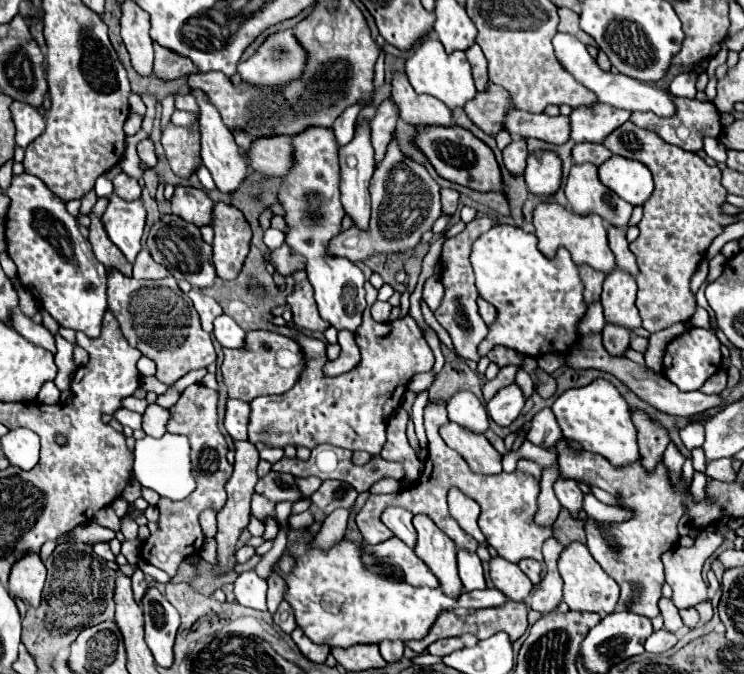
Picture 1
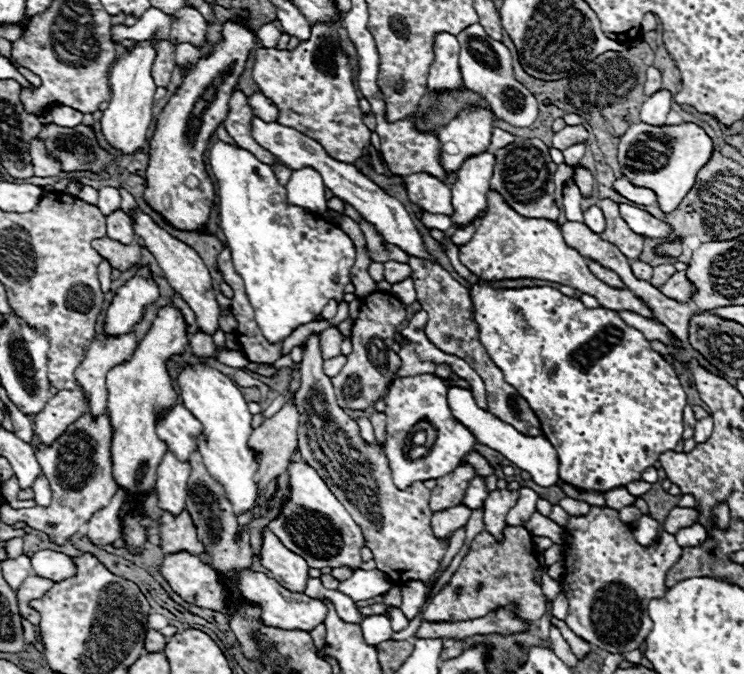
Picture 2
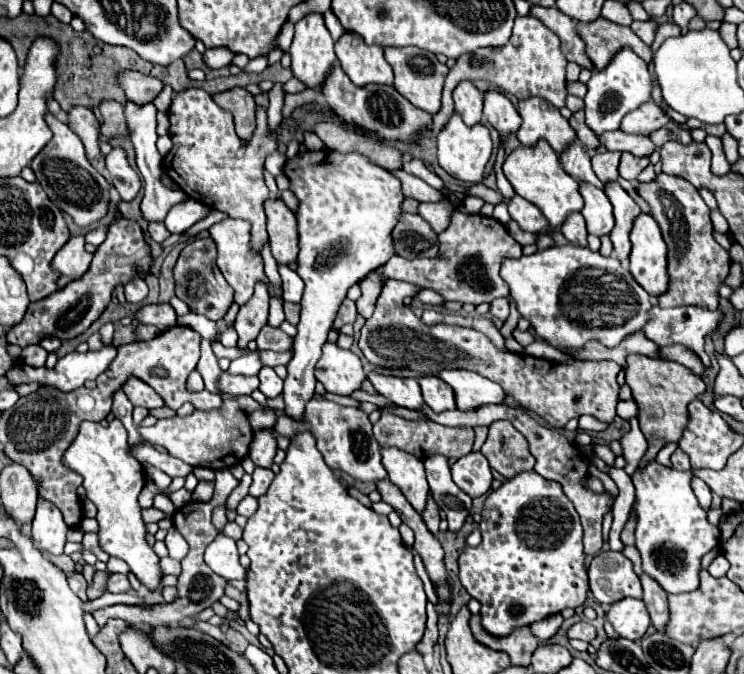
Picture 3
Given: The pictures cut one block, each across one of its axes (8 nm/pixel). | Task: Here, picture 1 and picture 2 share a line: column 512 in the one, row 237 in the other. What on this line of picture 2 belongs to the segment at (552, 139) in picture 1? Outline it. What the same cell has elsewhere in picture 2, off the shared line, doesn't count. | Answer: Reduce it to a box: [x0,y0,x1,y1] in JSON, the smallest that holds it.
[106,210,136,244]

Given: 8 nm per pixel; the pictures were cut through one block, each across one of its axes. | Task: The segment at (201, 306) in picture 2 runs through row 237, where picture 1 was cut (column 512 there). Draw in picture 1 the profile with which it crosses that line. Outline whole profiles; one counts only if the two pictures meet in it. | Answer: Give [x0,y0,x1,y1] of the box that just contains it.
[504,138,528,174]

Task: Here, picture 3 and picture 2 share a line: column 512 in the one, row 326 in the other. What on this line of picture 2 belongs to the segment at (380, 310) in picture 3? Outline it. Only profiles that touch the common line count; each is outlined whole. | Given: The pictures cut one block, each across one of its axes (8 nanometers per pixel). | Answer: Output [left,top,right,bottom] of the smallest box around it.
[332,292,406,410]

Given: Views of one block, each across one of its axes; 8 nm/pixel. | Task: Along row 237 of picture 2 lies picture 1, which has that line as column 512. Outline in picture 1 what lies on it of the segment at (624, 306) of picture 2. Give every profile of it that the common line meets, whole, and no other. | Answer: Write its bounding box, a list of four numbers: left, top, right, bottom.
[356,404,552,562]

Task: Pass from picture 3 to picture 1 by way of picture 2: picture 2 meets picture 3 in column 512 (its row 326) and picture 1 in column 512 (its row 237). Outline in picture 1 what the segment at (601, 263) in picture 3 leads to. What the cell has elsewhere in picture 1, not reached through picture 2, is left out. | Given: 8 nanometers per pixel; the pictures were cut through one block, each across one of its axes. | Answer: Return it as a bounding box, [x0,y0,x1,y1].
[470,224,586,356]

